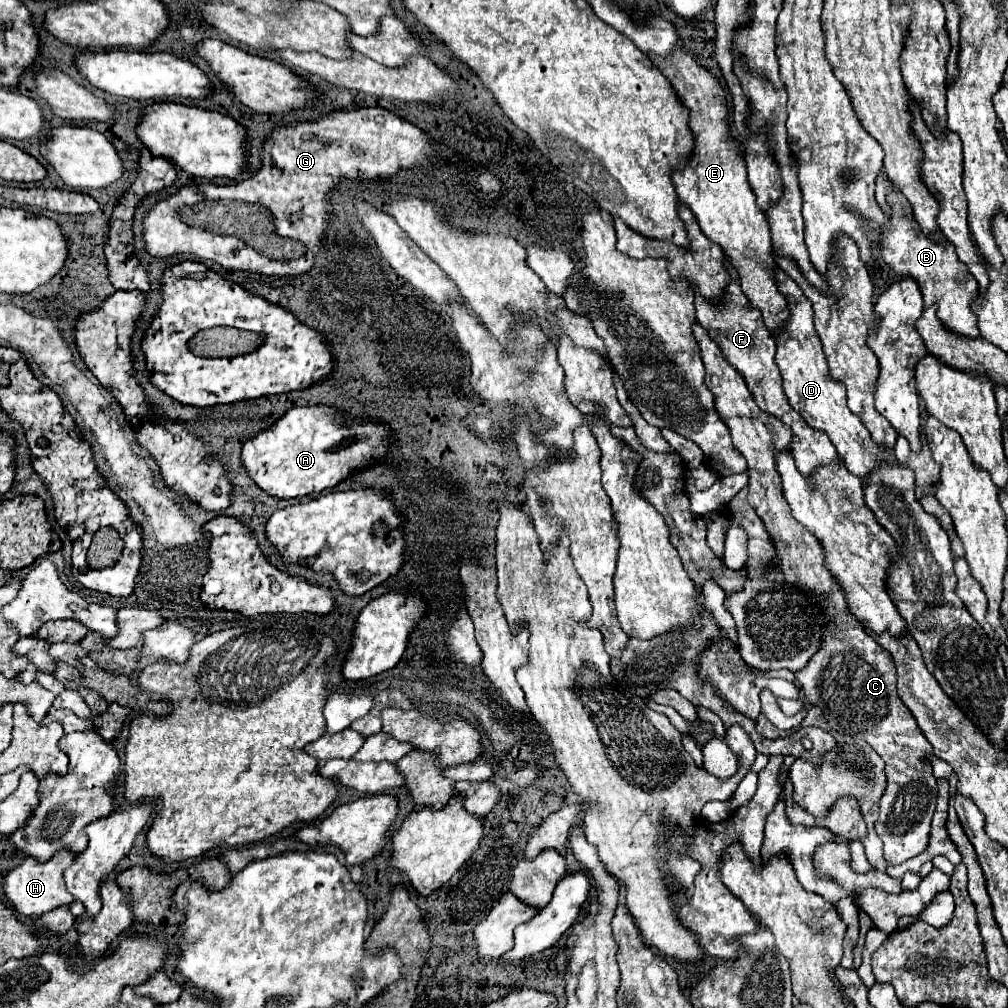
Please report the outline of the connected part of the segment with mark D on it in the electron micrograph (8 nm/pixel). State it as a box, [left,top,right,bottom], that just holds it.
[774,268,896,480]

